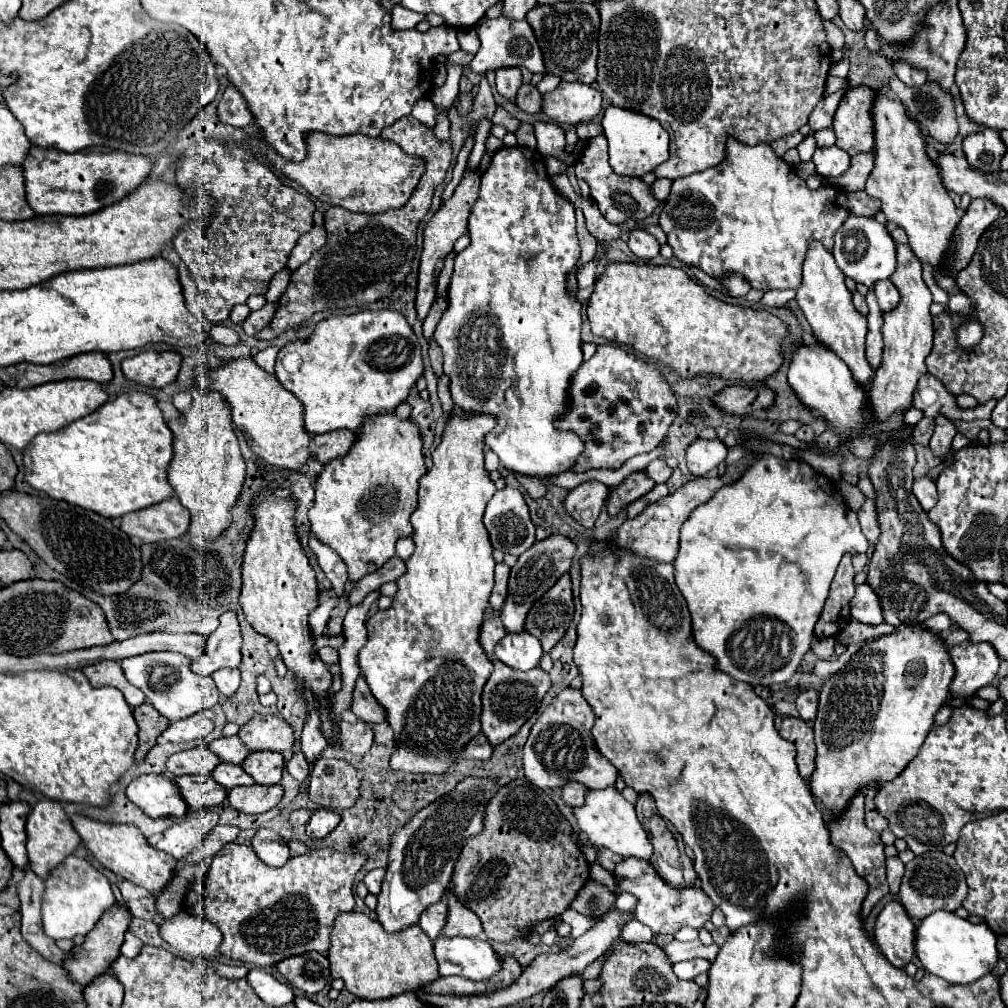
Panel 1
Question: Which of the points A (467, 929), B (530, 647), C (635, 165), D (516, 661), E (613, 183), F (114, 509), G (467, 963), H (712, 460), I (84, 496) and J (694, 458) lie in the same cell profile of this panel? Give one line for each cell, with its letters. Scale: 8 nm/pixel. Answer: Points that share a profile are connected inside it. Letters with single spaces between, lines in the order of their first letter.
A
B D
C
E
F I
G
H J

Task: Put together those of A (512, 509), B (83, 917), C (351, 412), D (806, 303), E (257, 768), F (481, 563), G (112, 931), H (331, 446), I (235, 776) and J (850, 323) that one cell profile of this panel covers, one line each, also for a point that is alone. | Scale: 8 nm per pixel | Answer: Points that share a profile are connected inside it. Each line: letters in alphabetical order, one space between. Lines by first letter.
A
B
C
D J
E
F
G
H
I

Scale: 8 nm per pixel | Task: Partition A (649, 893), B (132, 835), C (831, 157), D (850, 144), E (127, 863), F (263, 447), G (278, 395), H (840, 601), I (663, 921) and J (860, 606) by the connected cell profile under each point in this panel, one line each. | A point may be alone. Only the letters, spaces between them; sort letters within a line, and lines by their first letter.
A I
B E
C
D
F G
H
J

